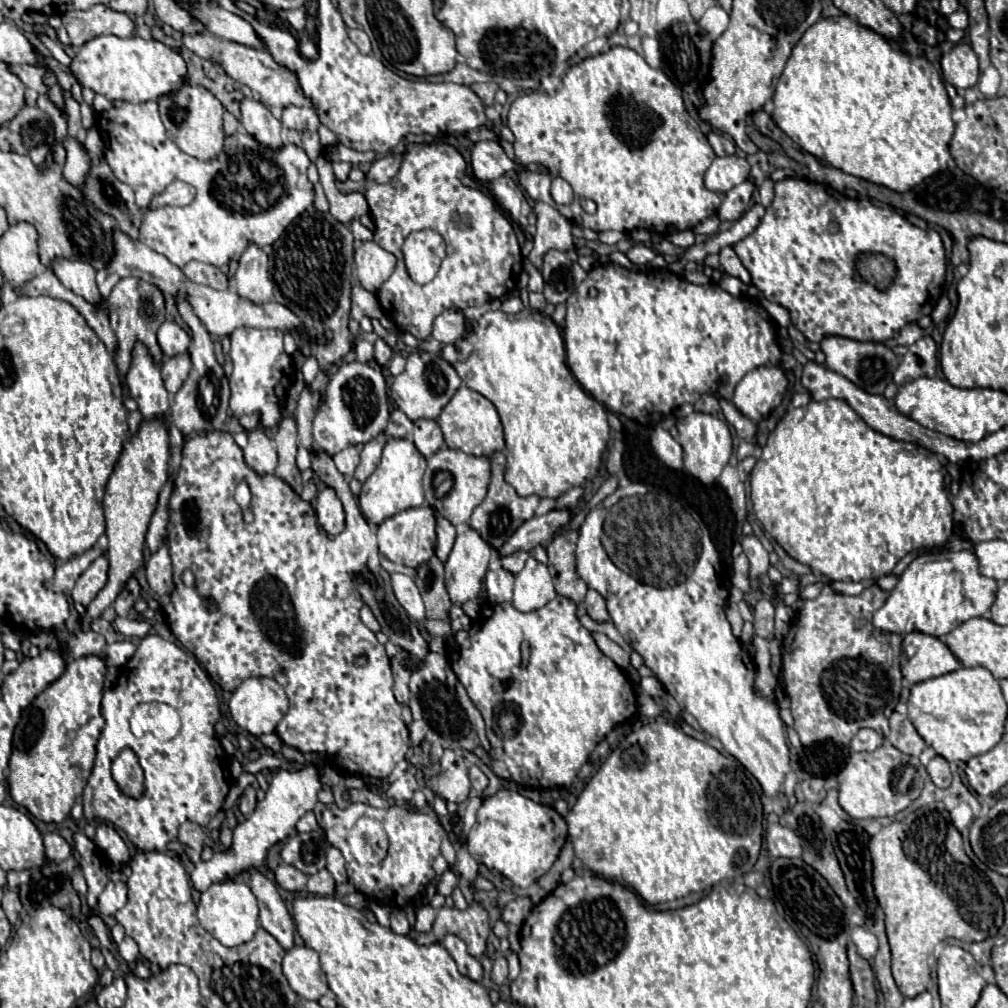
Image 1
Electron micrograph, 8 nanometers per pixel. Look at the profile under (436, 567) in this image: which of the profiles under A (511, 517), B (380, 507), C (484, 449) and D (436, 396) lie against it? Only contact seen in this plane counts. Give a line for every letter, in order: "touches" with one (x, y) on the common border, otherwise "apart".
A: apart
B: apart
C: apart
D: apart

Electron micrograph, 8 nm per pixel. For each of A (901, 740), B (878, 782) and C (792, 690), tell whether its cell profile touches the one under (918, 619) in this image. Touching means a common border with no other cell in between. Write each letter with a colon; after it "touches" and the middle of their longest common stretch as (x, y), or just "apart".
A: apart
B: apart
C: touches (878, 629)

